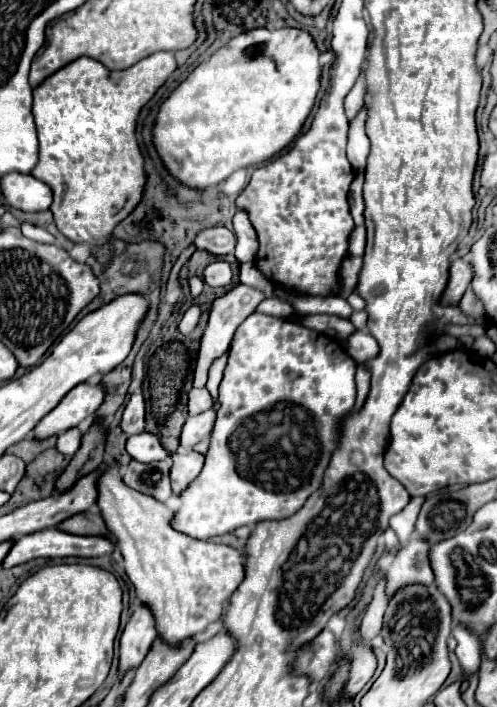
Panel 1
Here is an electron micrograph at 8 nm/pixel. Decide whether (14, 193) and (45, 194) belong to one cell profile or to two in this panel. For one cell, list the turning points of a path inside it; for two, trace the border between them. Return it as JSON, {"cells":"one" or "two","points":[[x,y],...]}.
{"cells":"one","points":[[30,191]]}

